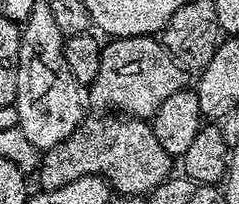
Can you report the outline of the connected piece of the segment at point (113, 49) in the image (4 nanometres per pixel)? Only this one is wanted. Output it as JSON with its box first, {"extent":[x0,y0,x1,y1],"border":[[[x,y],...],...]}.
{"extent":[89,35,188,118],"border":[[[154,35],[111,38],[103,44],[101,70],[97,70],[97,78],[89,85],[89,100],[99,110],[114,109],[132,118],[151,118],[165,98],[188,87],[186,75],[183,65],[174,60],[162,39]]]}

